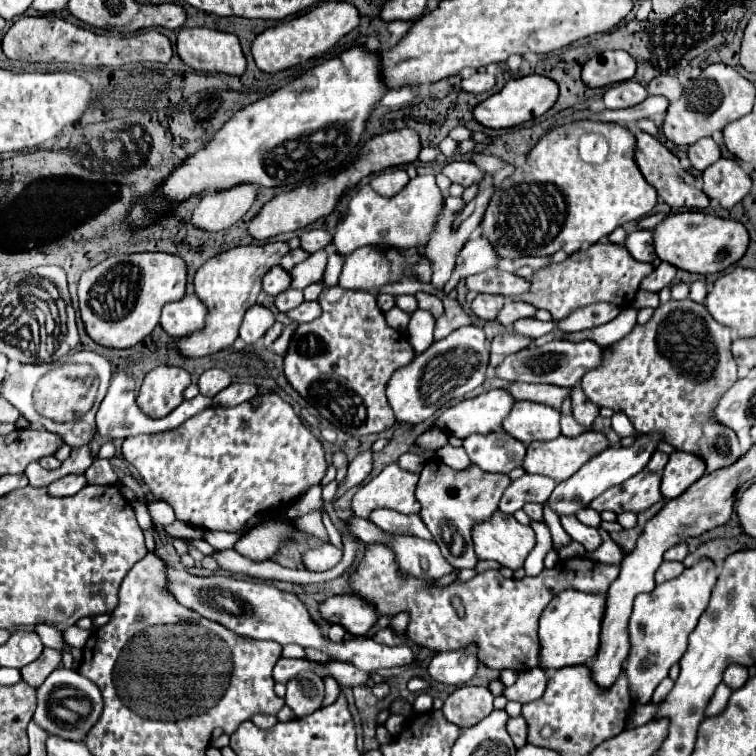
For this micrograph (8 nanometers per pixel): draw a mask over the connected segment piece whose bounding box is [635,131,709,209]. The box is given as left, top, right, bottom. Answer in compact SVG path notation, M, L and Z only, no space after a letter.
M637 131L635 133L635 163L639 171L643 173L645 181L657 189L657 193L663 197L663 201L675 209L687 207L687 209L705 209L709 207L709 197L703 195L703 191L695 185L695 177L687 171L681 171L679 159L659 143L657 137Z

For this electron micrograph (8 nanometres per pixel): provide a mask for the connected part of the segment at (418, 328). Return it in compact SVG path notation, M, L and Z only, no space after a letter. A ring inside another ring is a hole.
M417 309L415 313L411 313L407 333L409 333L409 343L413 345L417 355L421 351L425 351L435 341L433 339L433 327L435 327L435 317L431 315L431 311Z

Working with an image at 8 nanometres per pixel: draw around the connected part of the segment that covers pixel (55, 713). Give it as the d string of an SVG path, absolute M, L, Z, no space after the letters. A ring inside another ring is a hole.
M59 667L37 689L37 711L33 719L49 735L59 735L69 741L83 741L87 731L97 723L101 711L103 711L103 699L99 687L87 677L79 675L77 671Z

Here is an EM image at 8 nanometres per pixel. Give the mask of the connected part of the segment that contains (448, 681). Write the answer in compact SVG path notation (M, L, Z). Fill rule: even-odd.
M475 647L437 653L429 663L429 675L433 681L445 685L463 685L477 671L477 653Z

